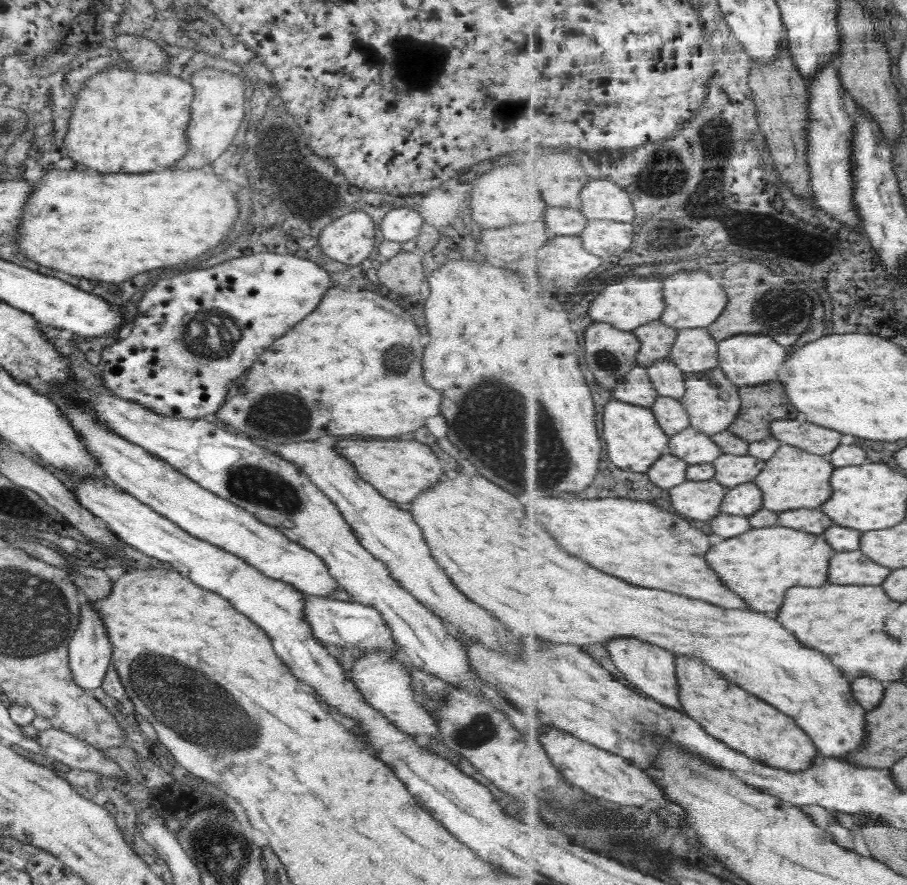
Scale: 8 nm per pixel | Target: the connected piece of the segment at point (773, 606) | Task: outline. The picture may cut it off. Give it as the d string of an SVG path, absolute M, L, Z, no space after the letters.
M777 524L768 528L753 528L738 538L730 538L730 540L714 546L712 552L708 554L708 564L712 564L712 568L716 568L716 572L720 572L720 577L724 576L724 582L728 584L728 588L738 592L740 596L744 597L744 600L752 604L752 611L776 612L784 606L786 594L790 588L794 588L794 586L818 588L830 580L831 562L839 552L826 538L823 534L818 535Z

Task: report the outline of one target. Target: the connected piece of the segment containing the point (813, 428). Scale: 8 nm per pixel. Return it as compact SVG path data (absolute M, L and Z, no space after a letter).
M779 420L772 423L772 434L786 445L796 445L818 456L830 456L842 442L842 432L819 424L796 420Z

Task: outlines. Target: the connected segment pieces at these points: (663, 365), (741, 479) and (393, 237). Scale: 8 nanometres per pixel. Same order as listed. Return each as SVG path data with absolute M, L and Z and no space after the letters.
M659 360L647 369L661 396L682 399L687 394L687 373L675 361Z
M724 453L713 463L717 468L715 480L732 489L746 483L755 482L756 478L767 467L767 460L750 454L738 456Z
M396 206L384 215L381 231L385 240L403 243L416 240L424 223L424 219L411 206Z

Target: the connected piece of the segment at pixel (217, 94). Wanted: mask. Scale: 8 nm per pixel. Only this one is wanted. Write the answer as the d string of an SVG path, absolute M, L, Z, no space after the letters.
M204 68L193 72L189 81L194 89L191 119L185 132L189 147L186 154L170 166L180 170L208 168L230 146L232 138L240 128L240 120L244 118L244 112L246 112L244 110L246 86L240 78L214 68Z

